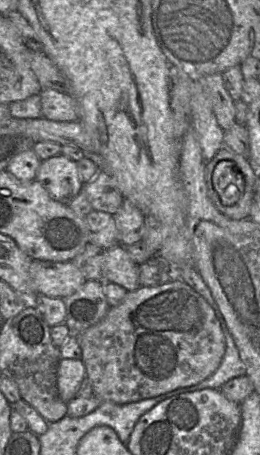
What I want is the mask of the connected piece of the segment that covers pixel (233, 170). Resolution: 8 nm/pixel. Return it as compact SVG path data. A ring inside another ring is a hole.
M232 160L216 162L212 182L221 201L226 205L235 204L241 196L244 188L244 179L239 168Z

